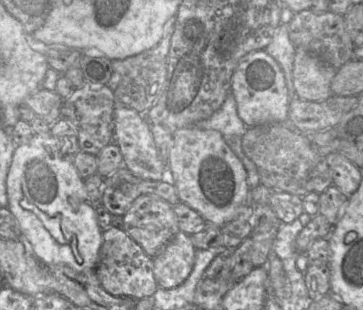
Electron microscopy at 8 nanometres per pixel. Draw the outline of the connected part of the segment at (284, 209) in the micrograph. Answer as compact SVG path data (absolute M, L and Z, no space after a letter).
M259 184L250 190L251 204L269 205L284 223L291 223L304 214L302 197Z

